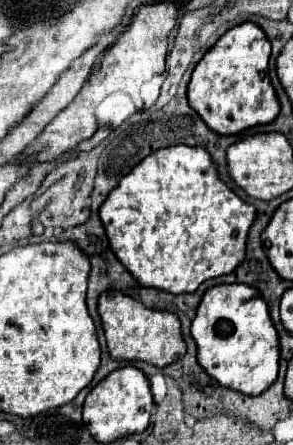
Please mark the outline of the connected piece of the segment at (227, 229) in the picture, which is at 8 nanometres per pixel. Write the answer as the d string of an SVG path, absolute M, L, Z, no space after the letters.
M174 145L142 159L100 207L110 247L144 287L194 293L200 283L232 273L244 259L256 207L244 203L220 177L204 147Z

